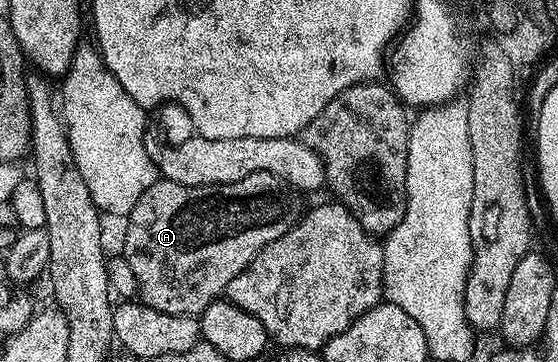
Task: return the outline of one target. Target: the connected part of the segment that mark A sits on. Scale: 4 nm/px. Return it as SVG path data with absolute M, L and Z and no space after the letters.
M255 173L246 179L238 179L238 183L229 185L203 185L202 187L186 187L182 183L174 183L167 179L157 179L149 189L134 203L134 207L129 210L126 218L128 230L124 233L123 256L127 258L130 267L133 268L134 275L137 277L137 287L139 289L139 300L150 306L152 309L162 311L166 315L182 315L183 317L196 317L210 307L210 303L217 300L227 290L230 279L238 275L247 265L254 260L262 250L270 243L282 239L300 220L305 212L306 205L302 202L301 194L293 189L291 185L286 184L282 179L278 179L272 173Z

